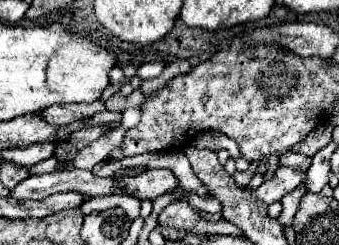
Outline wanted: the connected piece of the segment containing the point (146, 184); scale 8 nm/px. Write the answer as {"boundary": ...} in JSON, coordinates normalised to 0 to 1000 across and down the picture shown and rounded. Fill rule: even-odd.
{"boundary":[[[437,690],[431,706],[419,706],[407,722],[360,722],[354,739],[407,812],[431,812],[431,804],[454,812],[531,755],[531,739],[519,731],[519,714],[501,690]]]}

